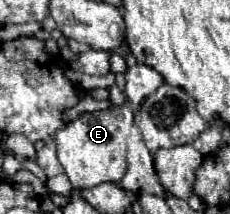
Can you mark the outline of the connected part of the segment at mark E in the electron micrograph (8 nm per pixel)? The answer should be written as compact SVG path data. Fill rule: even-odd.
M123 105L107 111L81 113L77 119L65 123L65 127L53 135L57 159L75 191L91 189L103 181L117 183L125 175L125 137L131 129L131 123L133 113L127 105Z

